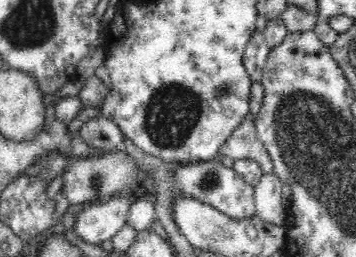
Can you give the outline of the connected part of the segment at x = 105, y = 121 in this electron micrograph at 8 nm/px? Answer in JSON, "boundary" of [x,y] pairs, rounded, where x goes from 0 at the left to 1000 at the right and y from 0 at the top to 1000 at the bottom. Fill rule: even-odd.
{"boundary":[[[267,455],[242,471],[219,510],[219,525],[247,556],[253,572],[281,576],[289,584],[317,584],[343,576],[346,514],[334,490],[306,455]]]}

